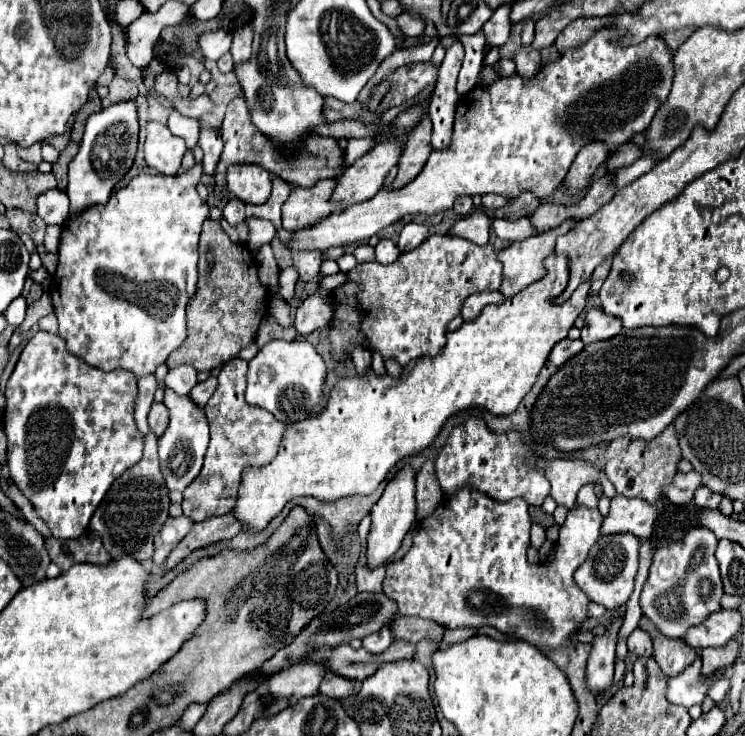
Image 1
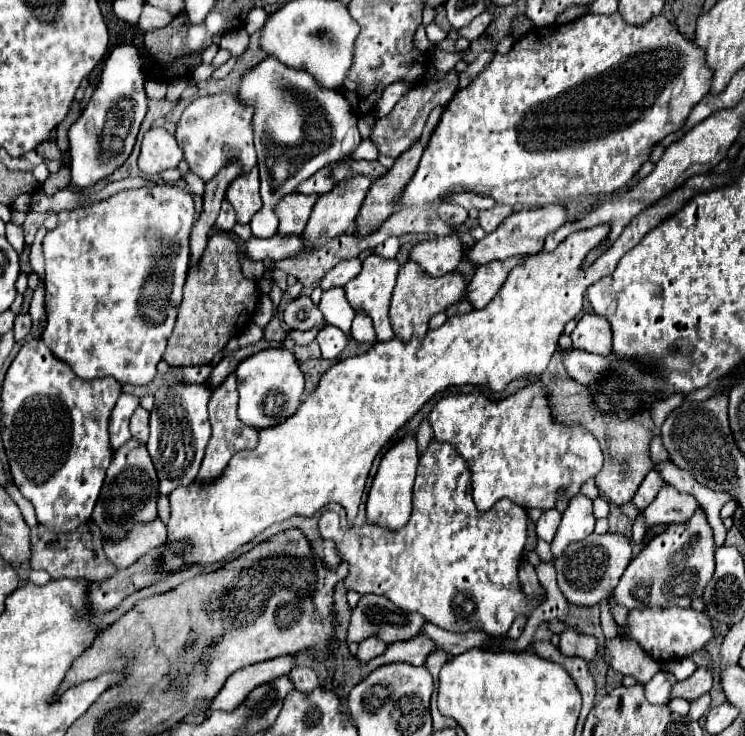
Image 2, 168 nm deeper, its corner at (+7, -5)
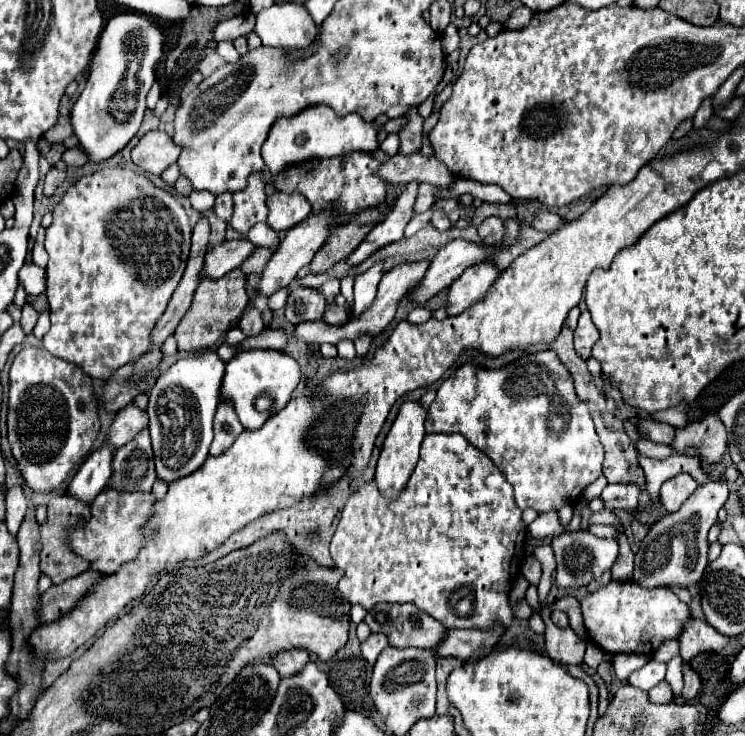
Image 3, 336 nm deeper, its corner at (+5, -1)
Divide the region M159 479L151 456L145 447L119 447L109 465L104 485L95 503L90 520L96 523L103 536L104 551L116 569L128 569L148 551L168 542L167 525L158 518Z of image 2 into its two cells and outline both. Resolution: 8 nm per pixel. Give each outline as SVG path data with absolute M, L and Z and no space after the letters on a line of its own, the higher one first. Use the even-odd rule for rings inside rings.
M119 447L109 465L104 485L90 520L96 523L103 540L120 542L137 524L158 518L159 479L151 456L145 447Z
M155 518L151 523L137 524L120 542L106 540L104 551L116 569L128 569L148 551L168 542L167 525Z

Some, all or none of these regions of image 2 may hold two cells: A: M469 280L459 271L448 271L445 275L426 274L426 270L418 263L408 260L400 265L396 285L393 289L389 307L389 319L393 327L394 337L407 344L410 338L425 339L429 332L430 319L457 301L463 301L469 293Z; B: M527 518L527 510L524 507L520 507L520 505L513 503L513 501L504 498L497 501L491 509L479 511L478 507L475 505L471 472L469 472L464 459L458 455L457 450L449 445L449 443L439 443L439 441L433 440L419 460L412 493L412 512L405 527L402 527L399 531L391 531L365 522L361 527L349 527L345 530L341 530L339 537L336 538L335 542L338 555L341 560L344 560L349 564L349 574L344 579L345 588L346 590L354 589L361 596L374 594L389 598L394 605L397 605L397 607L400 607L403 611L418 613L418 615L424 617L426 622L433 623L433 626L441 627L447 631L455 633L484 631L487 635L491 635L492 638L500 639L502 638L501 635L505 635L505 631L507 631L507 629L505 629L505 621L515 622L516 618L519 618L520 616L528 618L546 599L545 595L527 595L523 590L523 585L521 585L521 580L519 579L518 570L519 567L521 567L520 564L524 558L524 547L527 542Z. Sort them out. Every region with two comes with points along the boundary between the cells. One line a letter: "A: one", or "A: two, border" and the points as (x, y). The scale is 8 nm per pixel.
A: one
B: one

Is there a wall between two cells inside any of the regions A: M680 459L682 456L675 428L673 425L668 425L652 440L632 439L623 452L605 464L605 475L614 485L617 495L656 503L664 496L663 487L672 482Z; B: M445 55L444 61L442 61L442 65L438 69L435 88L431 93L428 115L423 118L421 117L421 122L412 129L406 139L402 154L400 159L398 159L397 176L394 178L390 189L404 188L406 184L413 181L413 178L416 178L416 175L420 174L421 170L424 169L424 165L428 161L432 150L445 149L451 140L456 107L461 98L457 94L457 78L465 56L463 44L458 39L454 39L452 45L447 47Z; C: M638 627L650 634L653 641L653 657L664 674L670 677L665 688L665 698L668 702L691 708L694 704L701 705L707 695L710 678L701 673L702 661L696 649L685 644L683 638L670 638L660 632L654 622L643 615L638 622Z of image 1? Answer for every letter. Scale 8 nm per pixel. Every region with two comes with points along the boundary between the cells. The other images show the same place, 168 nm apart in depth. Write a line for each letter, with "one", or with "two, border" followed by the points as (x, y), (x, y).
A: one
B: two, border (428, 115), (431, 121), (430, 143), (433, 148)
C: two, border (699, 655), (677, 674), (670, 676)

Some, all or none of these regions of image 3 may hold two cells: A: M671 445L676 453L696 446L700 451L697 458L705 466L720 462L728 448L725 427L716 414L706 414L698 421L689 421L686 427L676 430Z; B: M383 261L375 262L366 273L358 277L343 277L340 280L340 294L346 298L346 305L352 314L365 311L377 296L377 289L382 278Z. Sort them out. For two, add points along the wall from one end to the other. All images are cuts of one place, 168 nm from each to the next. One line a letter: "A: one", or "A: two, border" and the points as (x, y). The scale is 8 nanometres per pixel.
A: one
B: two, border (355, 278), (353, 293), (352, 308)

